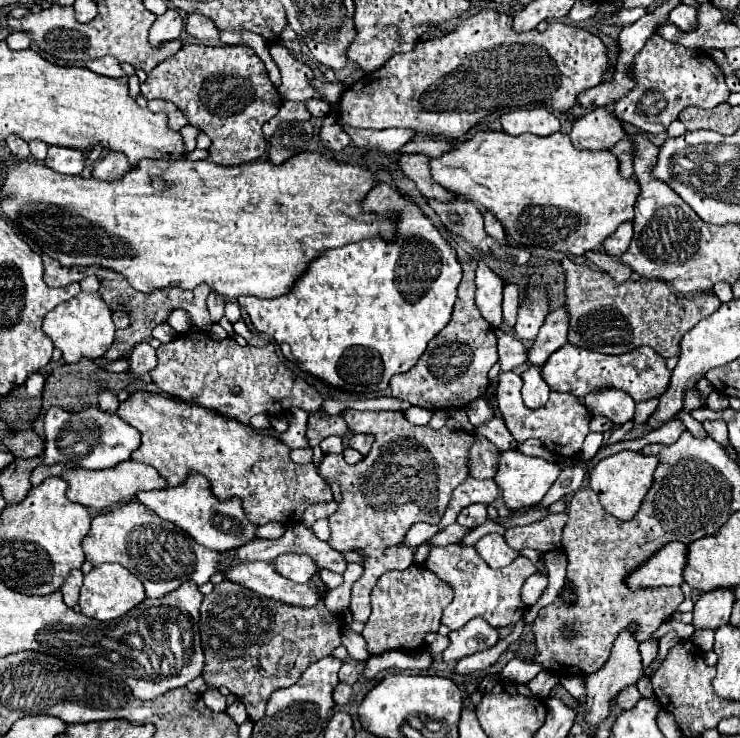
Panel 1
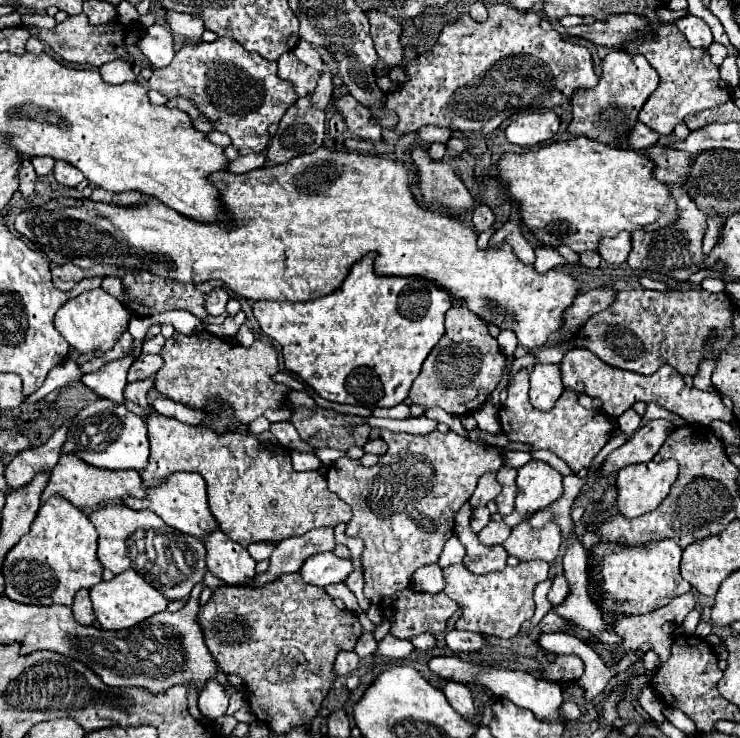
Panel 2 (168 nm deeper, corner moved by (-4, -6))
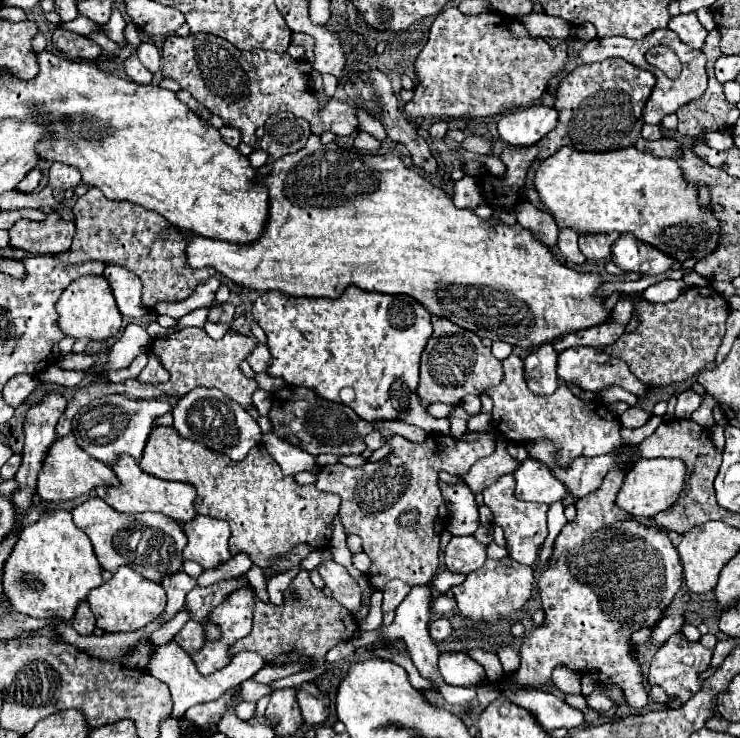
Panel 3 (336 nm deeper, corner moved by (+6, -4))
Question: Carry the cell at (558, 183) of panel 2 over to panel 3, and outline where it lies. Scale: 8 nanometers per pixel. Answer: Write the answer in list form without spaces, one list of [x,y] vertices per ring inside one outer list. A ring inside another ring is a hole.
[[[569,146],[555,152],[551,158],[539,164],[535,174],[535,188],[541,202],[549,208],[559,228],[573,228],[577,234],[599,234],[599,232],[629,232],[637,240],[659,248],[677,262],[693,258],[699,262],[709,256],[721,240],[721,226],[711,206],[699,204],[697,188],[685,180],[683,170],[675,158],[655,158],[649,152],[641,152],[635,146],[615,152],[577,152]]]

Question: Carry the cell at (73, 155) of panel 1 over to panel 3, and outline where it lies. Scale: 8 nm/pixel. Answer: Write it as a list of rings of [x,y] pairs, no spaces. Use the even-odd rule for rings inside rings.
[[[55,162],[49,170],[49,190],[67,190],[81,184],[81,172],[69,164]]]

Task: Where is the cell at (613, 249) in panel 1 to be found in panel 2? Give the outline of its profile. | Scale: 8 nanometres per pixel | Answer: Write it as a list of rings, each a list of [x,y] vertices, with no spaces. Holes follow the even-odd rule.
[[[619,232],[617,236],[603,238],[599,242],[599,254],[609,264],[625,262],[629,252],[631,252],[631,234],[629,232]]]

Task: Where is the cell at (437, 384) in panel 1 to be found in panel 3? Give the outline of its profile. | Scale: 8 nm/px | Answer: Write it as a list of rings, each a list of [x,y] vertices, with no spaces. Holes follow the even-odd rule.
[[[433,316],[433,334],[421,356],[421,382],[419,398],[427,404],[445,402],[457,406],[467,394],[483,394],[487,388],[497,386],[503,380],[503,366],[491,354],[491,348],[483,346],[481,338],[467,332],[453,322]]]

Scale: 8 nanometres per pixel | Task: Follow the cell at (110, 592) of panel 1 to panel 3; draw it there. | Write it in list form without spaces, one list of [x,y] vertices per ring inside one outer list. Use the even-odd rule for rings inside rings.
[[[121,566],[109,582],[91,590],[87,602],[97,618],[97,626],[103,632],[133,632],[147,626],[149,622],[153,622],[163,614],[167,604],[167,594],[159,582],[143,578],[129,566]]]

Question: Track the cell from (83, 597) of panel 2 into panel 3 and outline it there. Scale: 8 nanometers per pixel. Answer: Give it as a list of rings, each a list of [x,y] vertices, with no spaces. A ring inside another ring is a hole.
[[[81,602],[81,604],[79,604],[71,626],[73,626],[81,636],[95,632],[95,628],[97,628],[97,626],[95,626],[95,616],[93,616],[93,612],[91,612],[91,608],[89,608],[87,602]]]

